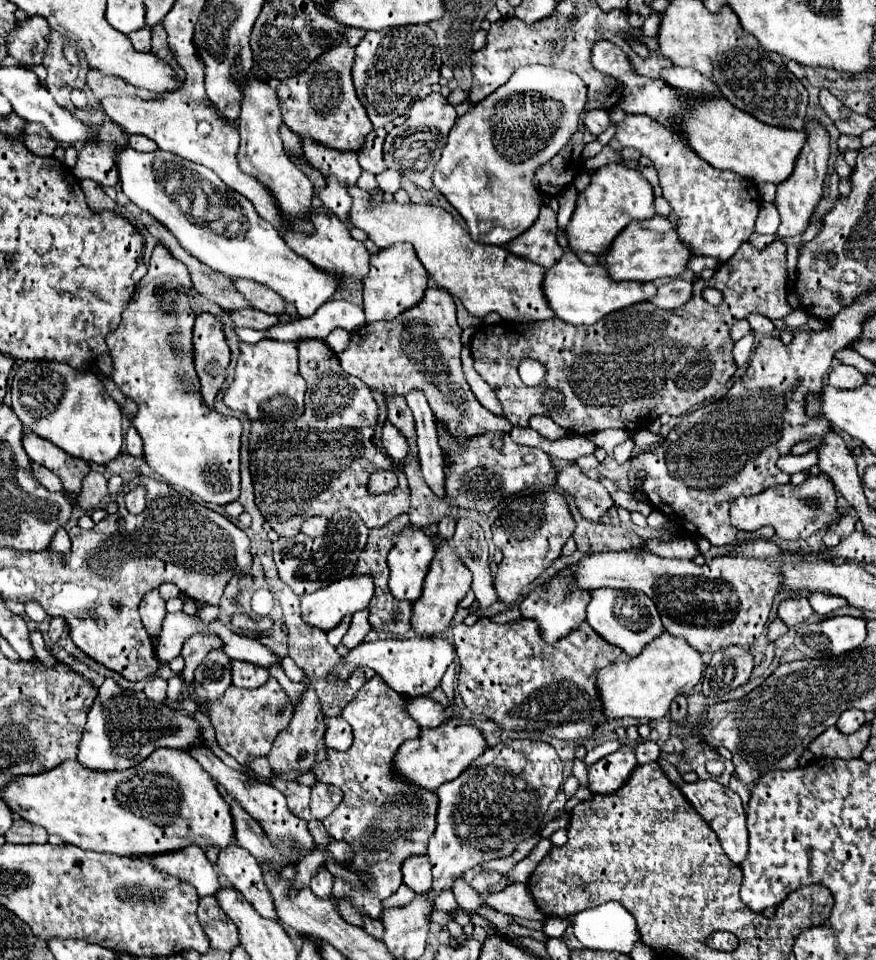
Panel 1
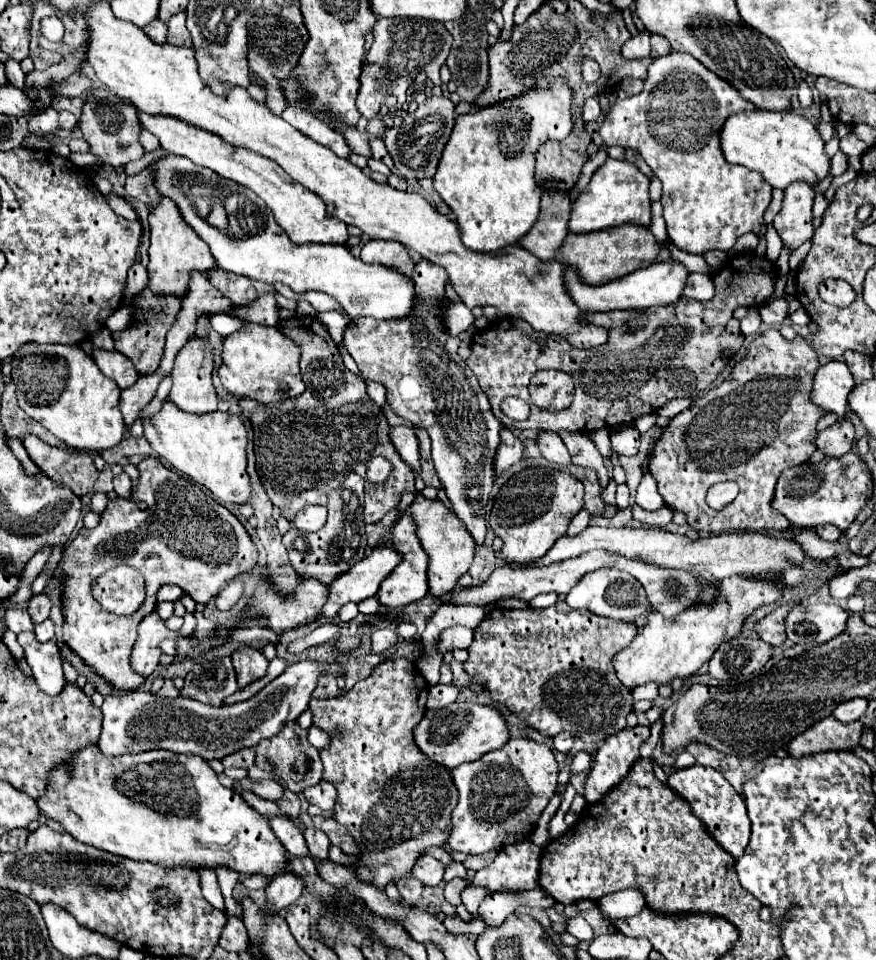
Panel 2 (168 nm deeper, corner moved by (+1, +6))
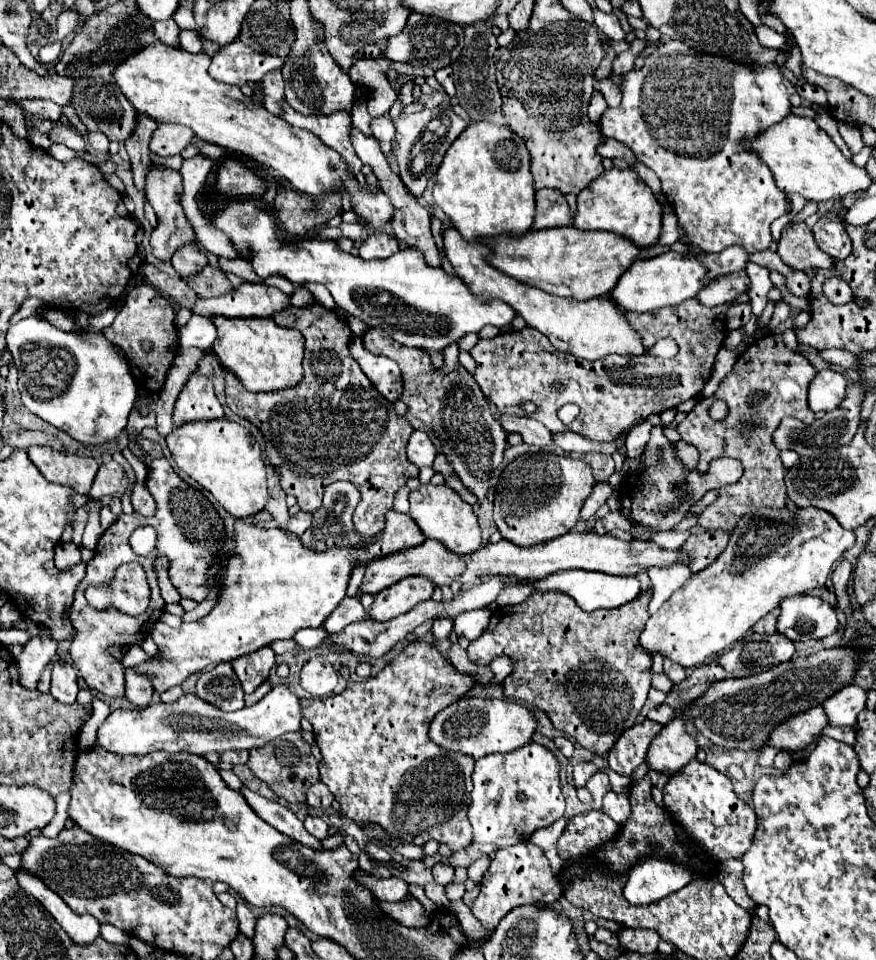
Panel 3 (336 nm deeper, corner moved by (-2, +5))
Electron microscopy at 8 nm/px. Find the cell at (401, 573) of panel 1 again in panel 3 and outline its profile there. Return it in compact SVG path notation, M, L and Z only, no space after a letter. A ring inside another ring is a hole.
M423 576L395 582L393 586L375 594L375 602L371 604L371 608L367 608L369 618L375 622L387 622L391 618L397 618L399 614L405 614L415 608L419 602L429 600L433 588L435 586Z

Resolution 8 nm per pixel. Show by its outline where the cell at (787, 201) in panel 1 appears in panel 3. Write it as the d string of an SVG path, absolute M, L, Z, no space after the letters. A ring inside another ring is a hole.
M795 224L795 226L785 226L781 240L779 240L779 250L777 254L781 260L795 268L795 270L809 270L809 268L833 268L833 258L819 250L819 246L813 242L813 234L807 228L807 224Z

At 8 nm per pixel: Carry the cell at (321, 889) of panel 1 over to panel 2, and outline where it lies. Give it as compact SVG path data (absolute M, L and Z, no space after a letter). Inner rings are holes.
M308 827L308 829L304 831L304 839L306 839L306 845L308 845L312 857L316 857L318 861L326 861L326 859L328 859L330 841L328 841L328 837L326 837L322 831Z

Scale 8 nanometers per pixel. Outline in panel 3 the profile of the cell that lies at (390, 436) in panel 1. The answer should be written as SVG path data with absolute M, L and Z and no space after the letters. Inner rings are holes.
M415 430L409 438L409 444L407 444L407 456L409 456L409 462L423 468L423 466L433 464L435 456L437 456L437 450L423 430Z

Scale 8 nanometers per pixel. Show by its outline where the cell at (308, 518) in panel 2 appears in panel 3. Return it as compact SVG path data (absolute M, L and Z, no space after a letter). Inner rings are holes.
M299 512L299 514L295 514L295 516L289 518L287 532L293 534L293 536L301 536L309 526L311 526L311 514L307 514L307 512Z

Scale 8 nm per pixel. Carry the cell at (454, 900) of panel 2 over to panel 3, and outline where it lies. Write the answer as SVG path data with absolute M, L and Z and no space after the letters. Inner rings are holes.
M481 856L477 862L473 862L473 864L469 866L469 878L475 880L475 882L479 882L479 880L483 878L483 874L485 874L483 870L489 868L489 862L491 862L489 856Z

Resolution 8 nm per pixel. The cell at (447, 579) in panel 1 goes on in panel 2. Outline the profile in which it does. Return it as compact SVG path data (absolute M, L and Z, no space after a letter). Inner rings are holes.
M416 495L414 503L410 505L410 513L416 521L416 535L420 537L420 545L424 547L426 555L428 555L428 587L430 587L430 595L440 597L446 595L450 591L454 591L458 579L468 573L472 559L474 559L474 541L470 537L470 533L466 531L466 527L462 525L462 521L448 511L438 499L436 501L428 501L424 495Z

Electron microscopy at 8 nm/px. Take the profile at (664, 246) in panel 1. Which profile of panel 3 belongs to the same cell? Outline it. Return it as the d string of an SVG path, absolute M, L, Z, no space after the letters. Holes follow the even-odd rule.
M575 226L529 230L529 234L523 234L521 238L485 238L481 242L491 248L487 262L499 272L527 286L575 300L593 300L609 294L639 254L639 248L623 236L583 232Z

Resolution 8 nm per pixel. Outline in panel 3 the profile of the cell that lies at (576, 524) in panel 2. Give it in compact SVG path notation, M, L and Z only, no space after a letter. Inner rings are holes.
M607 480L597 482L595 488L593 488L593 492L589 494L589 498L585 500L585 504L583 504L583 508L581 508L581 518L583 518L583 520L589 520L589 518L597 512L597 508L603 506L609 496L613 496L613 492L615 492L615 490L609 486Z

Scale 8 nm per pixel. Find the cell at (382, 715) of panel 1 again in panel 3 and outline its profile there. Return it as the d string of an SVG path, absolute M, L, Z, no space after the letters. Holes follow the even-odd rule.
M413 640L377 676L365 682L349 682L341 694L327 700L303 698L299 702L301 712L313 724L315 742L323 754L323 762L319 764L321 782L341 804L341 814L359 826L367 822L379 824L395 840L413 844L437 840L449 844L453 852L467 848L473 842L467 810L469 794L473 790L471 774L475 760L465 754L437 748L429 738L429 724L437 712L465 696L473 684L475 674L451 666L435 644Z

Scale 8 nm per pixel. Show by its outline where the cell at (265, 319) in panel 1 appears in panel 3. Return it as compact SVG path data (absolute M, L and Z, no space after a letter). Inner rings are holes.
M195 242L193 246L181 246L181 250L177 250L177 254L173 254L171 262L173 262L175 270L179 272L179 276L187 278L187 276L197 274L203 266L207 266L207 254Z

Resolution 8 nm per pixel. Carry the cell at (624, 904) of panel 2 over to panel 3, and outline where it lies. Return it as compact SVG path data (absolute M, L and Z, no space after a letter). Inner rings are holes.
M645 858L645 862L637 862L629 872L623 894L631 904L641 906L681 890L695 878L697 874L693 874L689 866L675 866L675 862Z

